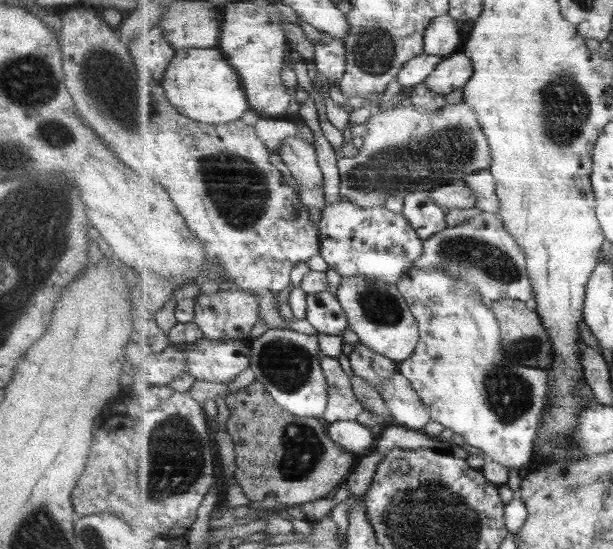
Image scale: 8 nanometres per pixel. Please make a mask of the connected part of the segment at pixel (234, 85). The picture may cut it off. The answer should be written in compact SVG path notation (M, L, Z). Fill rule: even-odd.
M219 48L184 49L176 52L163 80L167 99L180 114L197 122L222 125L239 121L250 110L238 71Z

